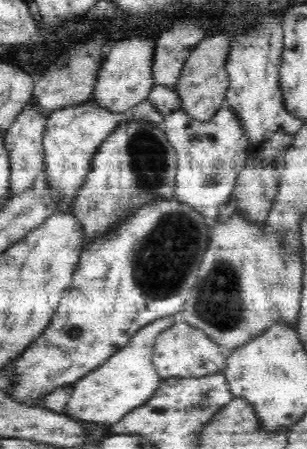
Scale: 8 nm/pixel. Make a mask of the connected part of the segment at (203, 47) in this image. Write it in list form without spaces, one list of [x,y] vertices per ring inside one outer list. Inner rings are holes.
[[[228,34],[203,37],[198,46],[192,49],[184,63],[180,78],[174,86],[174,91],[180,95],[180,109],[184,109],[184,112],[188,113],[192,119],[210,120],[211,116],[224,106],[226,92],[230,86],[229,76],[225,68],[230,50],[231,37]]]

